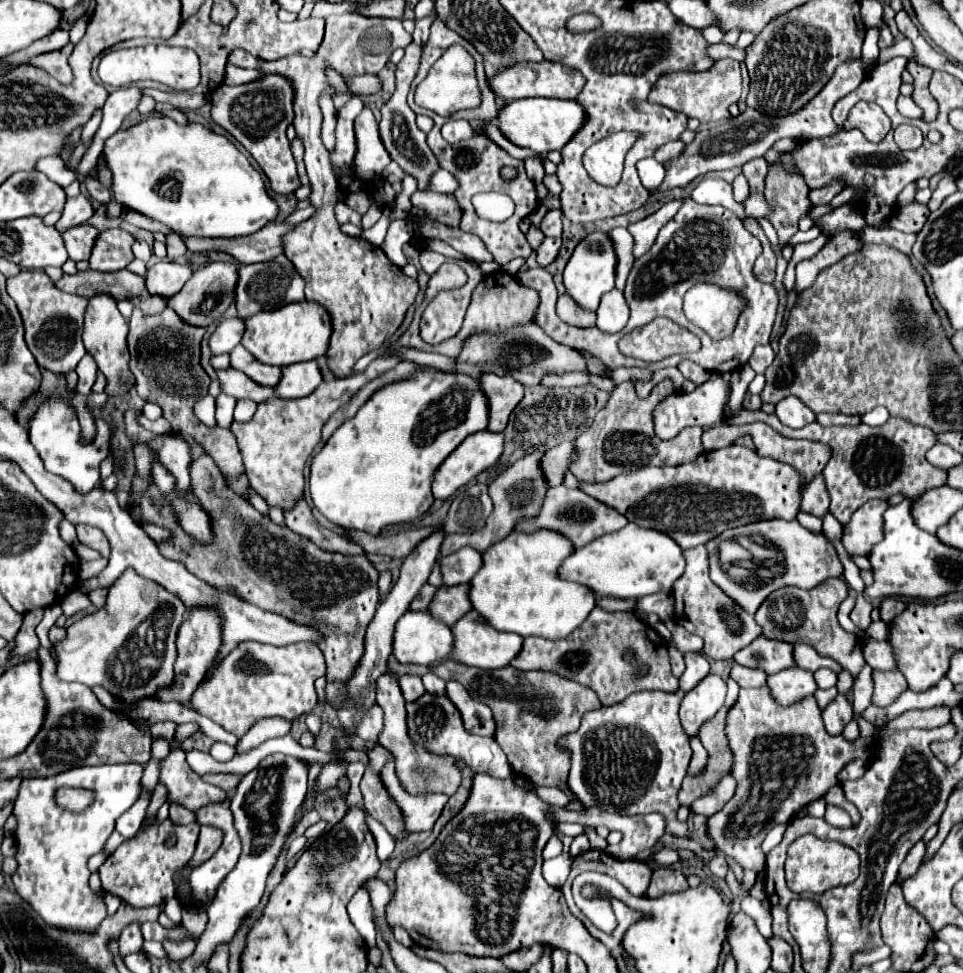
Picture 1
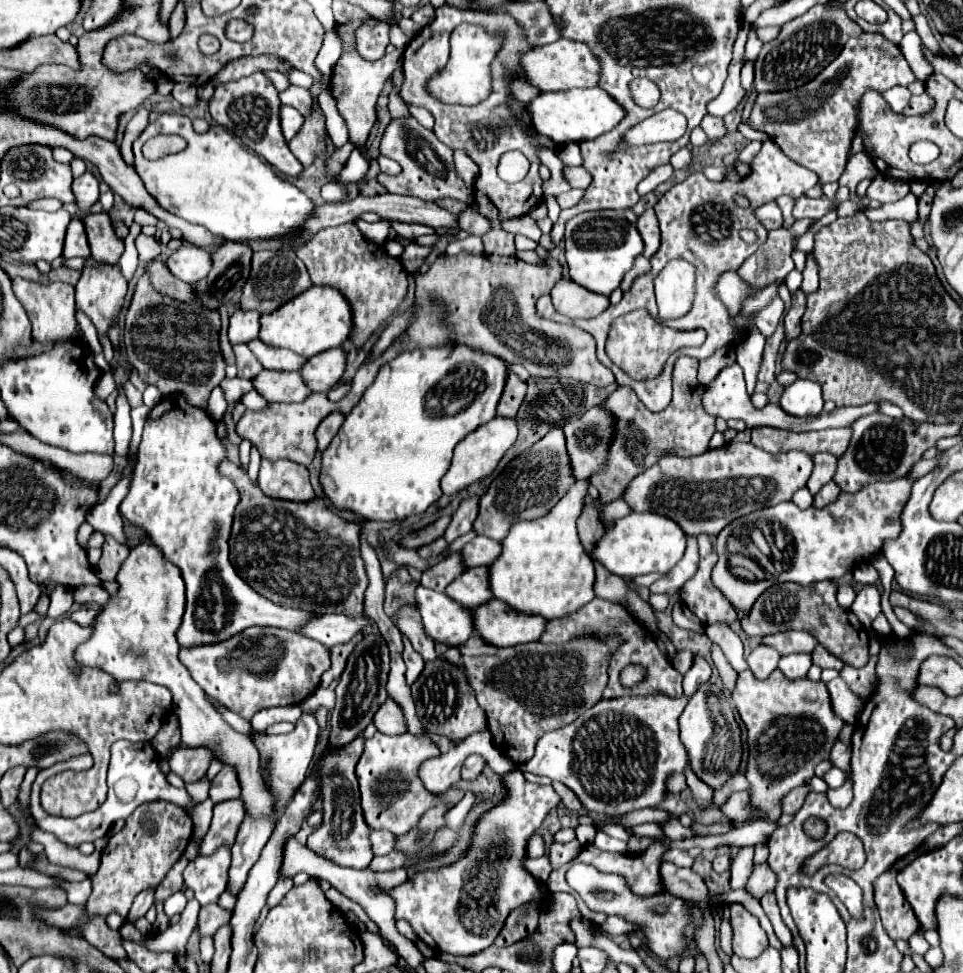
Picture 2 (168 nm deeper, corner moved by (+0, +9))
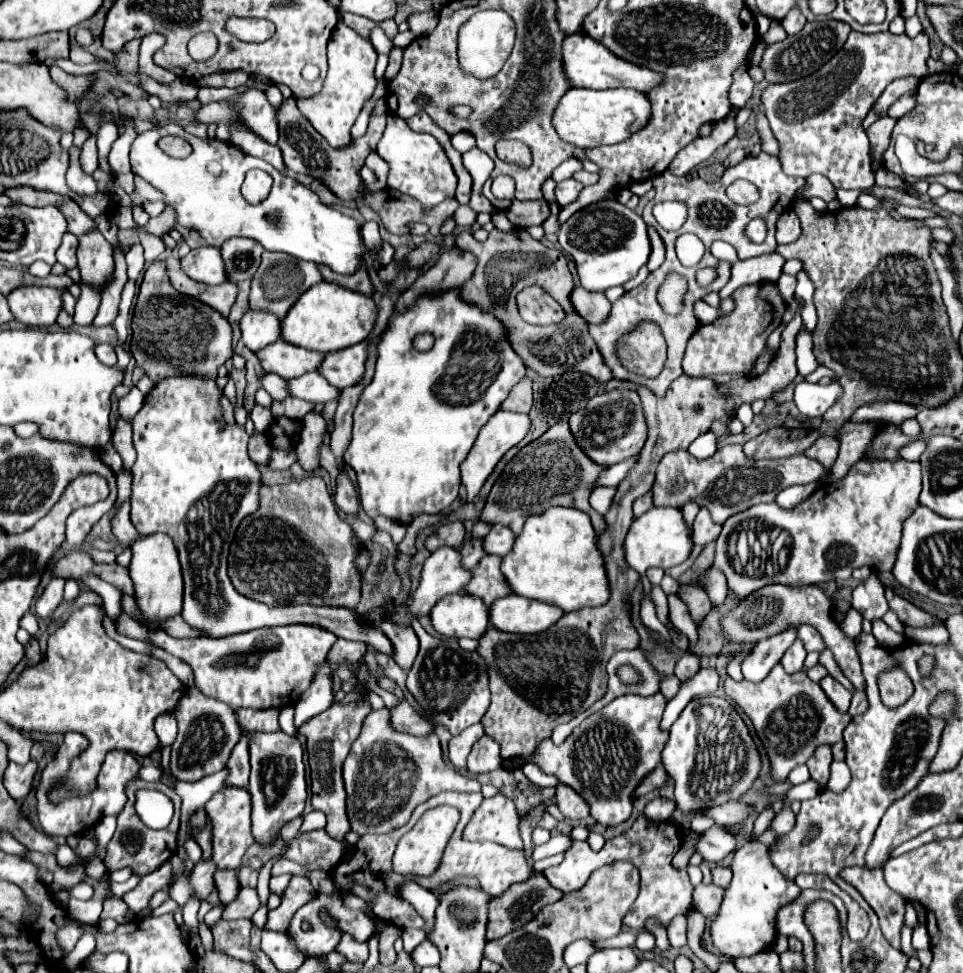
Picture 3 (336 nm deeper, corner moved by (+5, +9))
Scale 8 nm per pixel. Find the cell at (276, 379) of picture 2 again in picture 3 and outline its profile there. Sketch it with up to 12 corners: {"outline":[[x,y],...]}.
{"outline":[[316,372],[286,380],[292,398],[336,400],[340,390]]}

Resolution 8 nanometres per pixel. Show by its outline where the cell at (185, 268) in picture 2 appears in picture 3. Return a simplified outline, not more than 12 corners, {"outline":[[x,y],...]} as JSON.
{"outline":[[200,246],[180,258],[182,270],[202,284],[224,284],[220,250]]}

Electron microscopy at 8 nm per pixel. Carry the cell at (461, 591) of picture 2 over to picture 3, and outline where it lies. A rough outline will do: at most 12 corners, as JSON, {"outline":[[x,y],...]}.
{"outline":[[484,556],[462,592],[484,604],[510,594],[500,558]]}

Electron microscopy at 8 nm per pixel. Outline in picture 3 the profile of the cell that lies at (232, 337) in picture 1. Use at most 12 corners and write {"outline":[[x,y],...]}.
{"outline":[[248,310],[238,322],[242,342],[258,350],[280,338],[280,318]]}

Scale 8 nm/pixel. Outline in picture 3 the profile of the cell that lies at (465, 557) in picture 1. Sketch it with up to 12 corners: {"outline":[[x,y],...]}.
{"outline":[[492,526],[484,536],[484,552],[504,556],[514,534],[504,526]]}

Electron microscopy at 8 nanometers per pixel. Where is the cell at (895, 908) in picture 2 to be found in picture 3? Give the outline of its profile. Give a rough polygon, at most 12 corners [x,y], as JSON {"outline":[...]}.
{"outline":[[844,868],[878,914],[884,938],[900,948],[906,898],[878,870]]}

